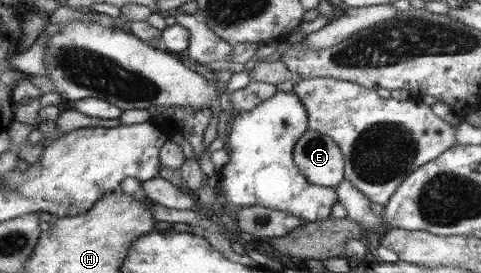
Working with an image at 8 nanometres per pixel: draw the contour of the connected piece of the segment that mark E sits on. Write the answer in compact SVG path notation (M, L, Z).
M309 129L293 151L298 169L311 183L334 188L345 179L345 154L334 138Z

